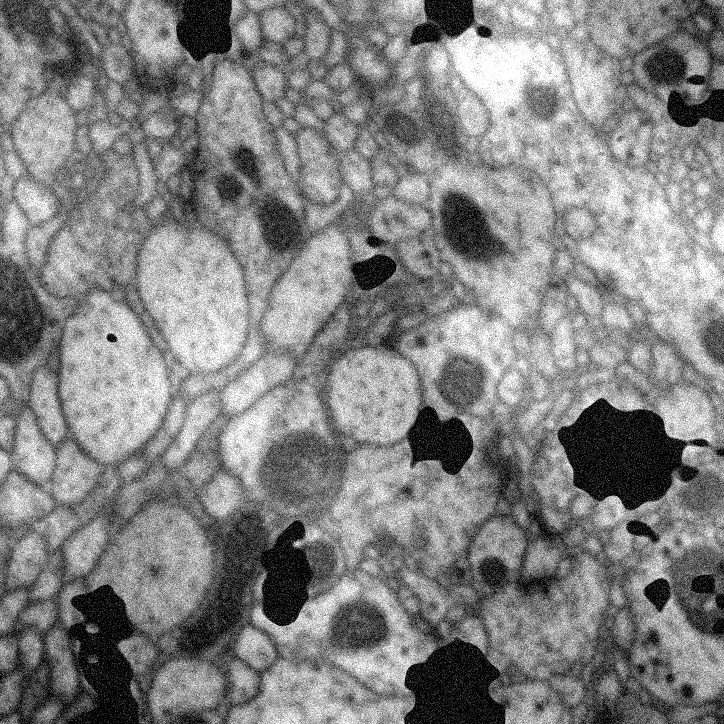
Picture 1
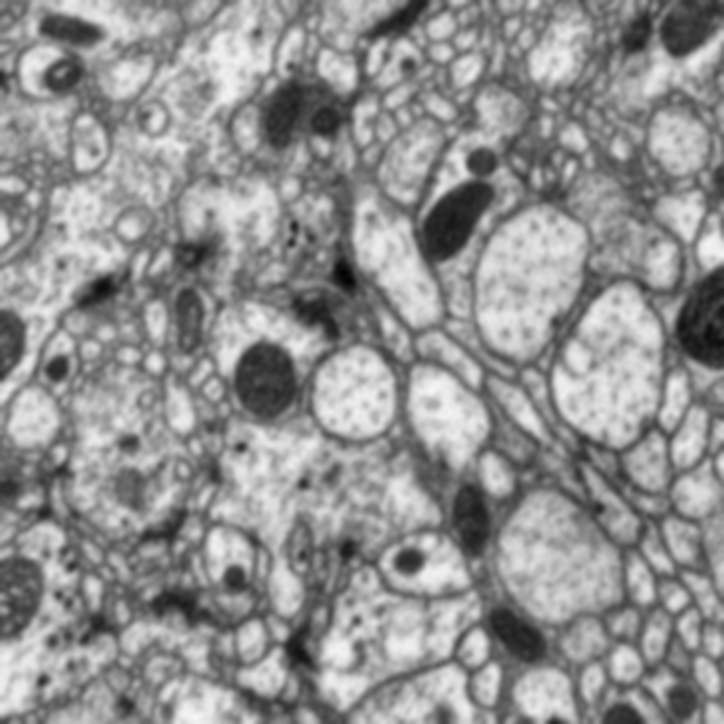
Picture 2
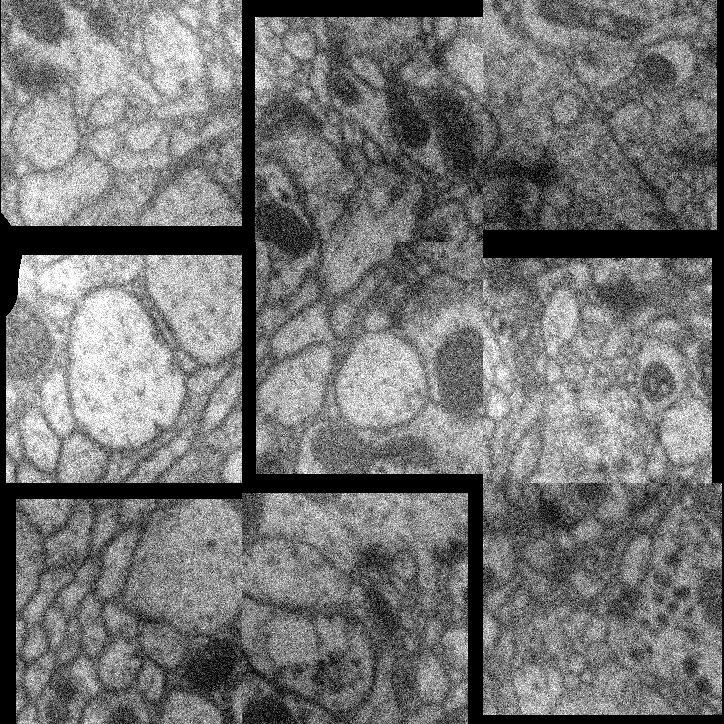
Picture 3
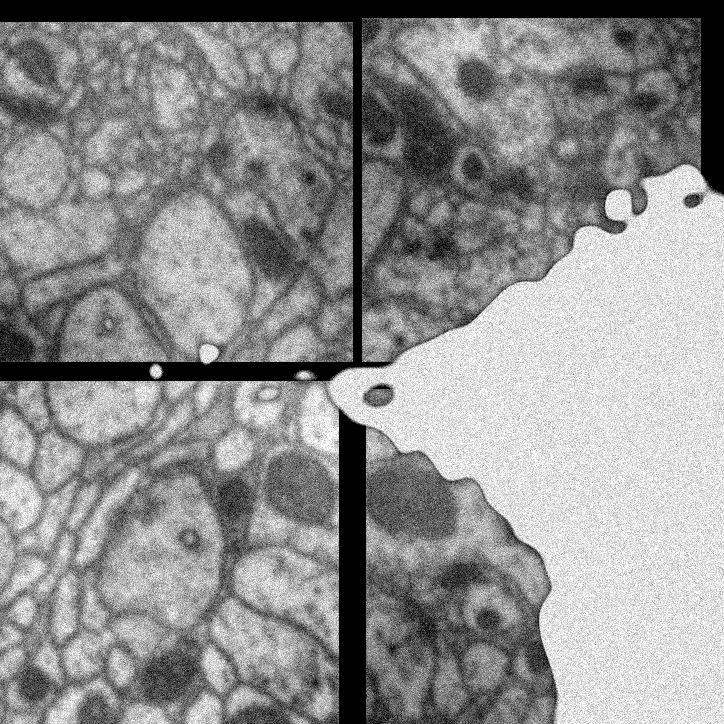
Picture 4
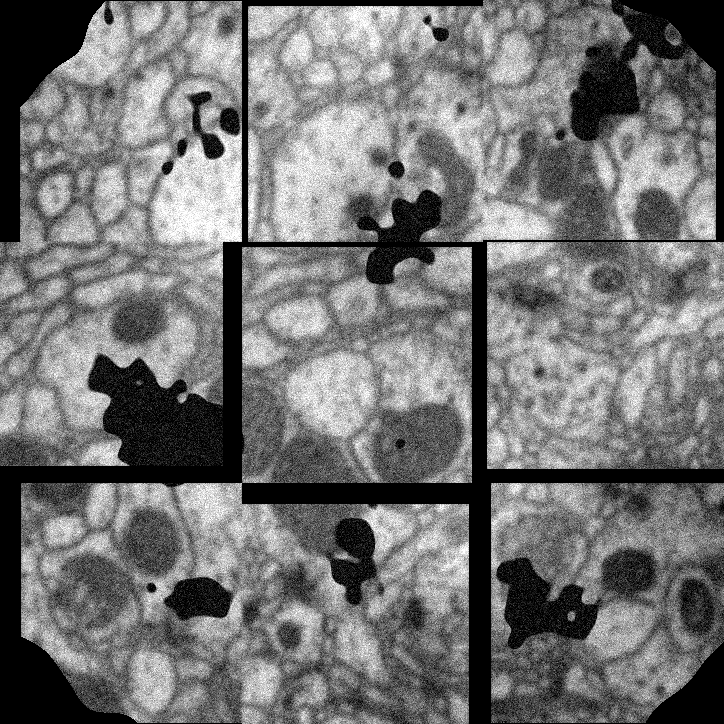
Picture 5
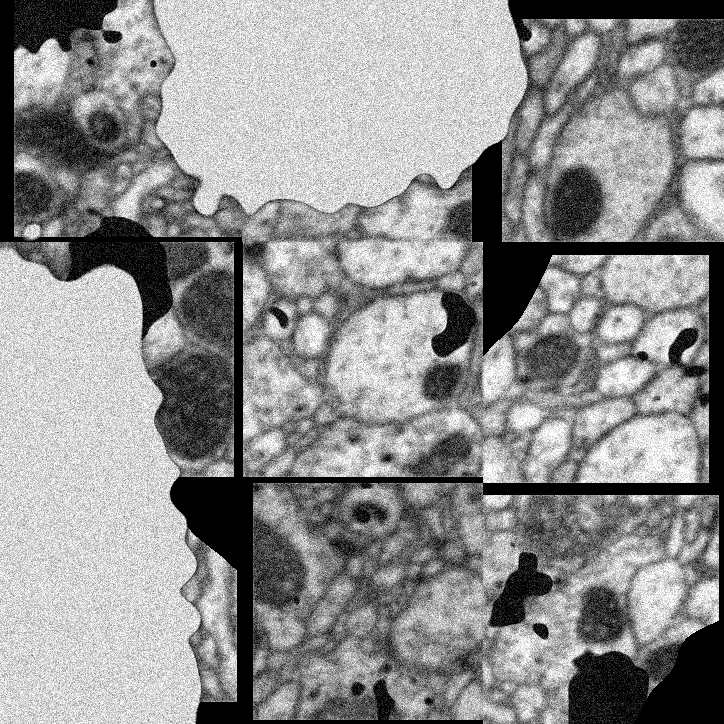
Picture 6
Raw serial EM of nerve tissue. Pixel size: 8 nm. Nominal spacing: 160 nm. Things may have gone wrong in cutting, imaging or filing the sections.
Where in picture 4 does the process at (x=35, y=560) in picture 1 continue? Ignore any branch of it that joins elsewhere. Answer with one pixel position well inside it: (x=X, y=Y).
(x=40, y=540)

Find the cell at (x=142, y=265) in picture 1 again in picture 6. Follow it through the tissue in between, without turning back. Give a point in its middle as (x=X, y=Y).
(x=397, y=357)

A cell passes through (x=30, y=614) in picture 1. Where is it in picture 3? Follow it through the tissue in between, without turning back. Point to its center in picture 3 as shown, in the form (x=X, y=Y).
(x=85, y=578)

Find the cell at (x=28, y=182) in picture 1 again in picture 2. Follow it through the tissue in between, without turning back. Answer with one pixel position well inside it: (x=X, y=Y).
(x=681, y=213)

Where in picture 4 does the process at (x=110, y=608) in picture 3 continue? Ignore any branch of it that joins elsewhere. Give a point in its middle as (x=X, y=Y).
(x=94, y=616)

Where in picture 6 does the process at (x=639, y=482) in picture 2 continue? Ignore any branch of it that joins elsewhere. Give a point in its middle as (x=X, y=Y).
(x=676, y=388)

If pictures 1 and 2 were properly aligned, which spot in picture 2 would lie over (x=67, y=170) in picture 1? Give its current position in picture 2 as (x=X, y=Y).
(x=656, y=170)

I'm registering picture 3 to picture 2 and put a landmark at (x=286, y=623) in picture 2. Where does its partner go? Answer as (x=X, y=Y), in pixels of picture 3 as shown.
(x=422, y=633)

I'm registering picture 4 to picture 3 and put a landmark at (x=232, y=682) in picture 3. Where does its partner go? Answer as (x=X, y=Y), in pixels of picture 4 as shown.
(x=194, y=685)

